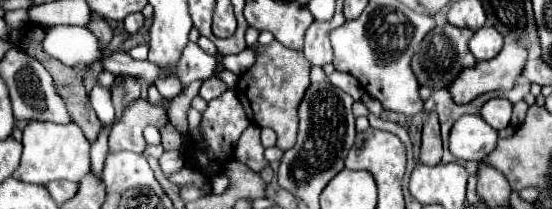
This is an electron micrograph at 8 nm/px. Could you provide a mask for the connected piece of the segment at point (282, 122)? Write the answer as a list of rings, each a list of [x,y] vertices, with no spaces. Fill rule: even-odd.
[[[272,42],[270,46],[258,46],[254,44],[258,52],[258,60],[252,66],[250,72],[240,76],[236,86],[238,98],[250,120],[264,128],[272,128],[278,136],[278,146],[282,150],[288,150],[296,142],[296,130],[298,130],[298,102],[302,100],[302,94],[306,92],[306,86],[310,84],[310,62],[304,58],[302,52],[290,50],[282,46],[280,42]]]

